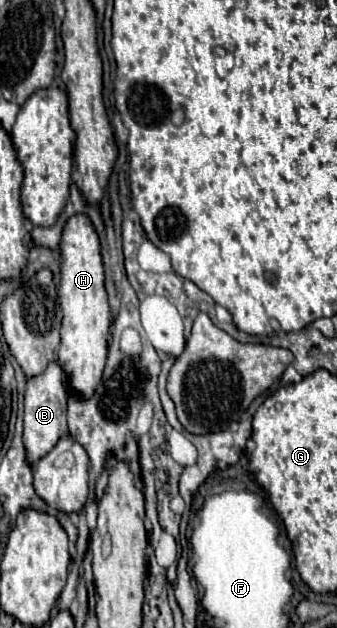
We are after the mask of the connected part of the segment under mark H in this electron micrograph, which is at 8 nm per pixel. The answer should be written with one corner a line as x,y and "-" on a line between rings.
78,213
72,215
62,231
60,239
60,257
62,257
62,273
60,273
60,307
62,307
62,347
58,351
58,361
62,363
66,375
70,377
70,387
82,395
90,397
96,385
102,379
104,363
106,363
106,337
112,321
112,311
108,303
108,293
104,287
104,261
102,261
102,245
100,237
92,225
92,221

